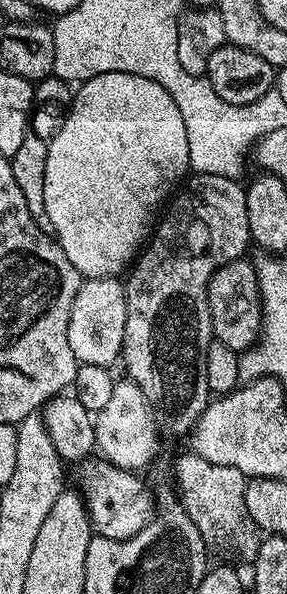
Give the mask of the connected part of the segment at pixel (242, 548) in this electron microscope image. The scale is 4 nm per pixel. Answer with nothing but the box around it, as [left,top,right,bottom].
[175,454,262,561]

